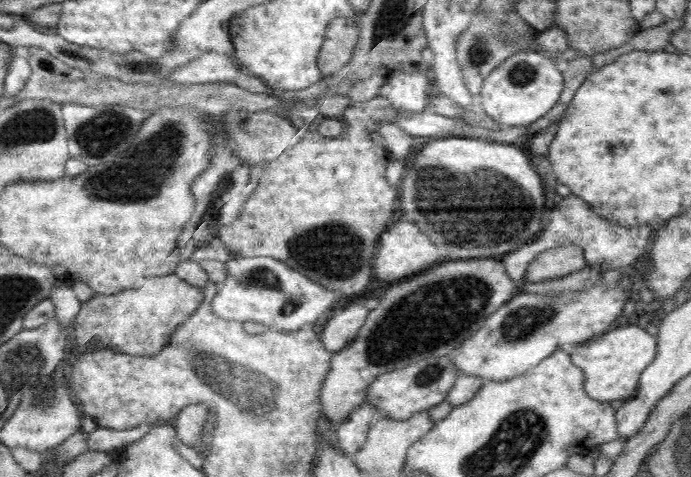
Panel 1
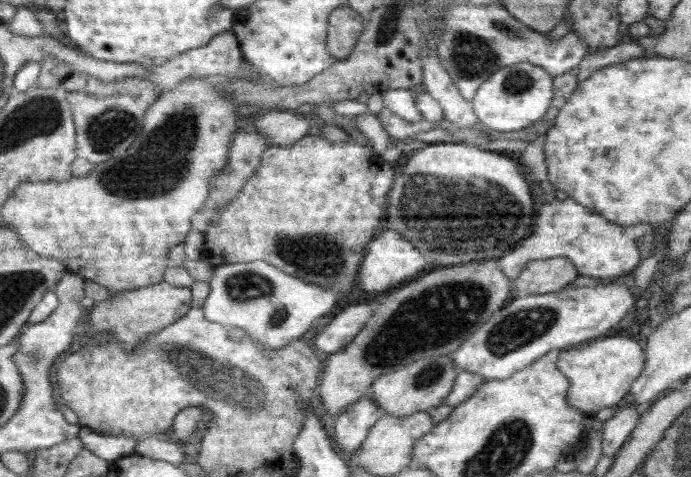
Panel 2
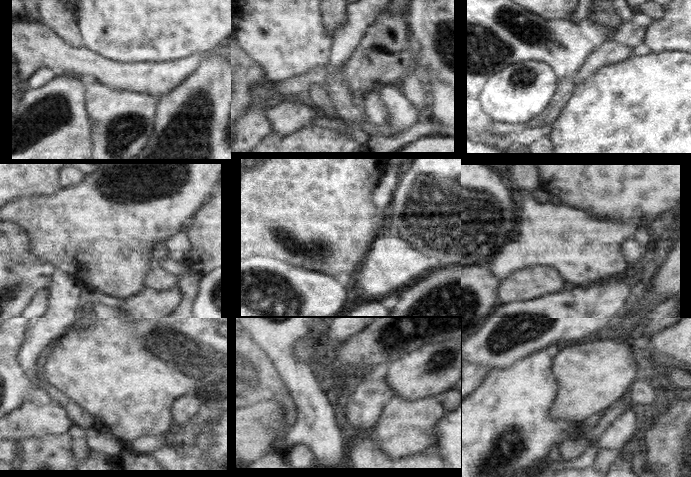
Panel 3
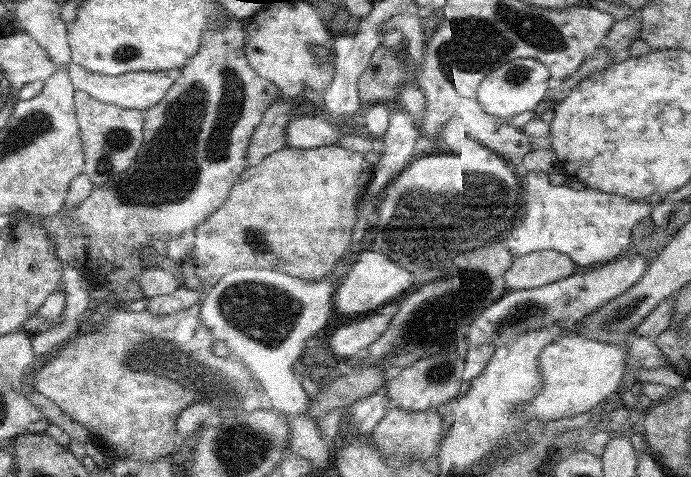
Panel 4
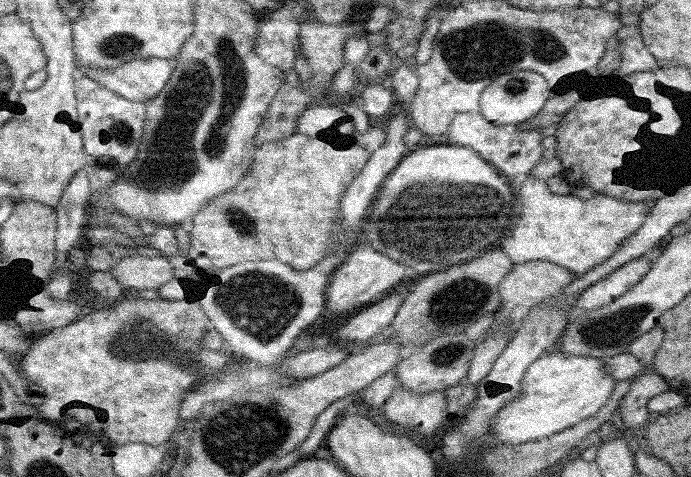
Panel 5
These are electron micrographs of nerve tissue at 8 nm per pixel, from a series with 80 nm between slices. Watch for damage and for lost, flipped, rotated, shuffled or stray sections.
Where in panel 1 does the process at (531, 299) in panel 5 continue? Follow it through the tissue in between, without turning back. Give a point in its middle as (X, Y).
(561, 262)

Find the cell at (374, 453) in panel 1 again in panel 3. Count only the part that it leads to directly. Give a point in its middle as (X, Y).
(406, 427)

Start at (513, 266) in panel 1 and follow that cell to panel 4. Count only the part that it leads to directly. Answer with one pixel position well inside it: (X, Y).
(591, 227)

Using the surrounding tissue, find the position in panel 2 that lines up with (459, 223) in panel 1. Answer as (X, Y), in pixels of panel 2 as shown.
(453, 229)

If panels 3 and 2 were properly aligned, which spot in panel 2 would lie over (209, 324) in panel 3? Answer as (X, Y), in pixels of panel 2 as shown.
(213, 332)

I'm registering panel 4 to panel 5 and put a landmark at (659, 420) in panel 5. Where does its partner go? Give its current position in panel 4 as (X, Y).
(660, 410)

